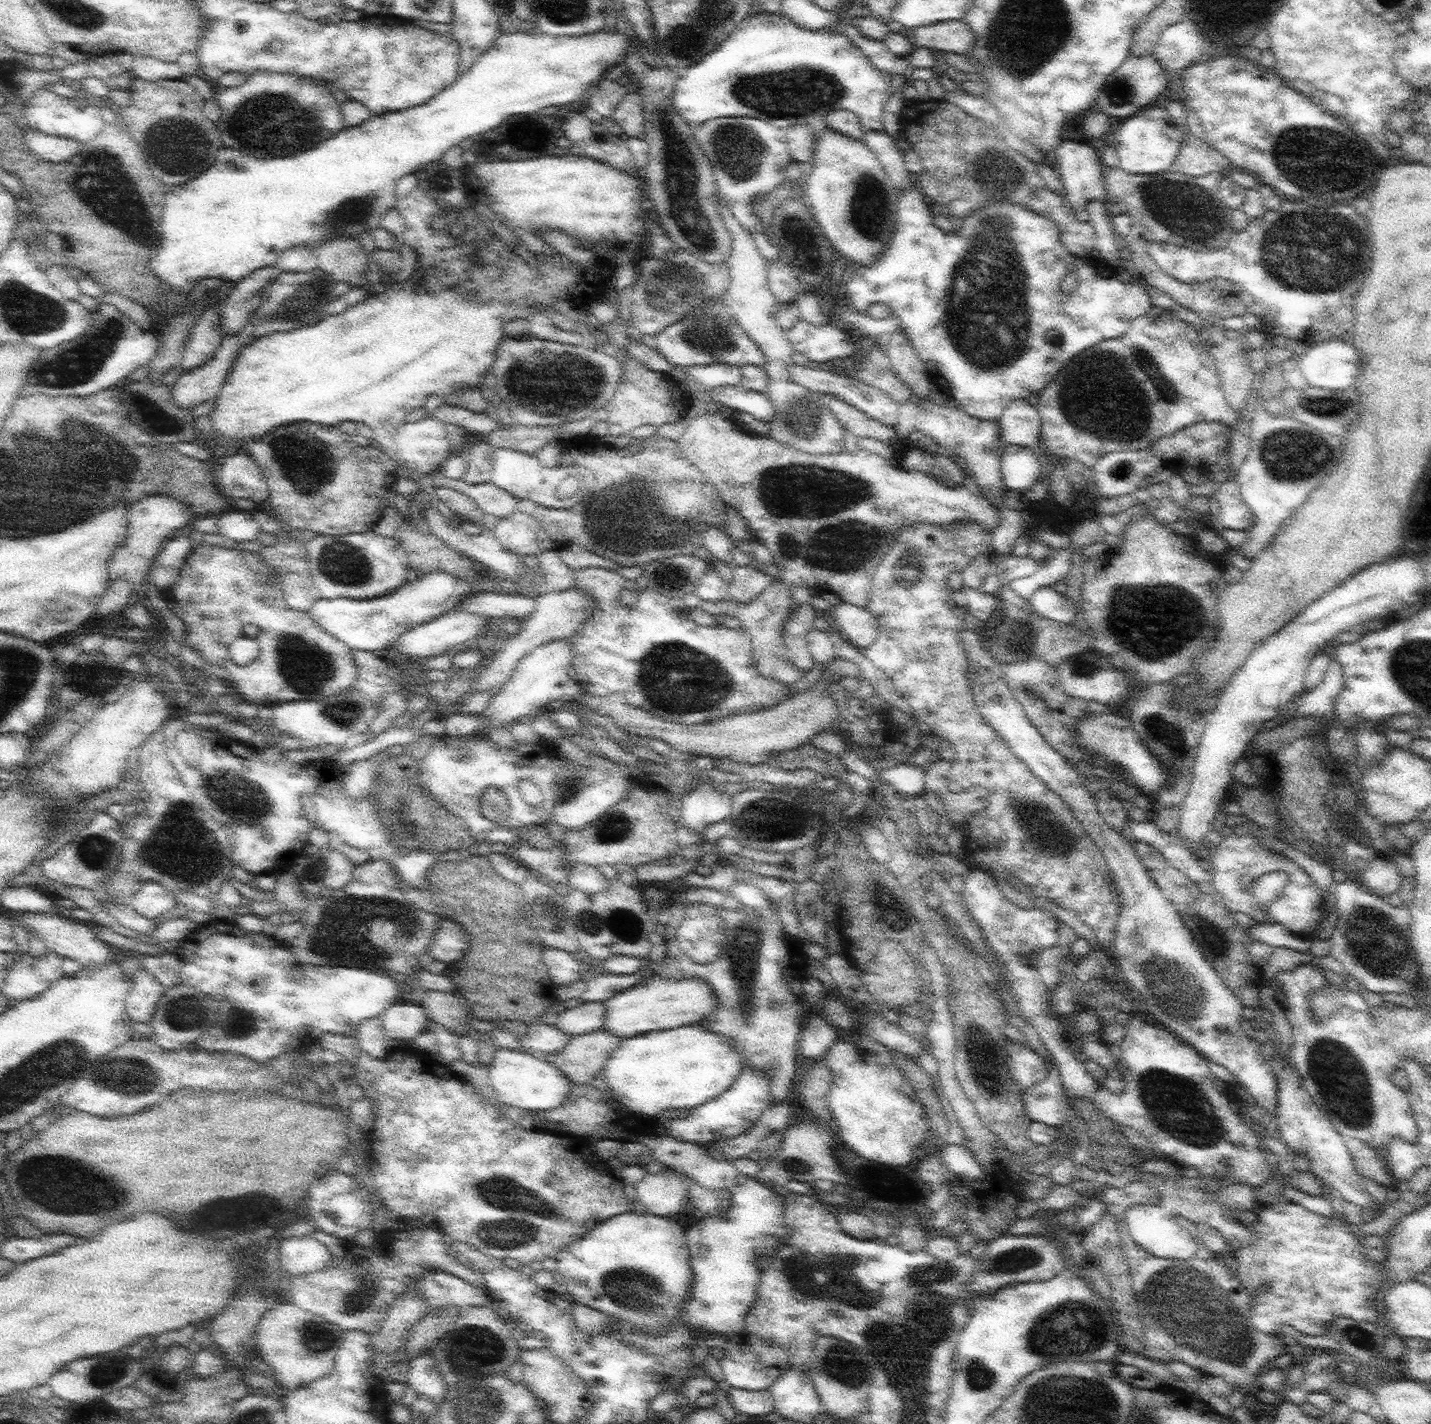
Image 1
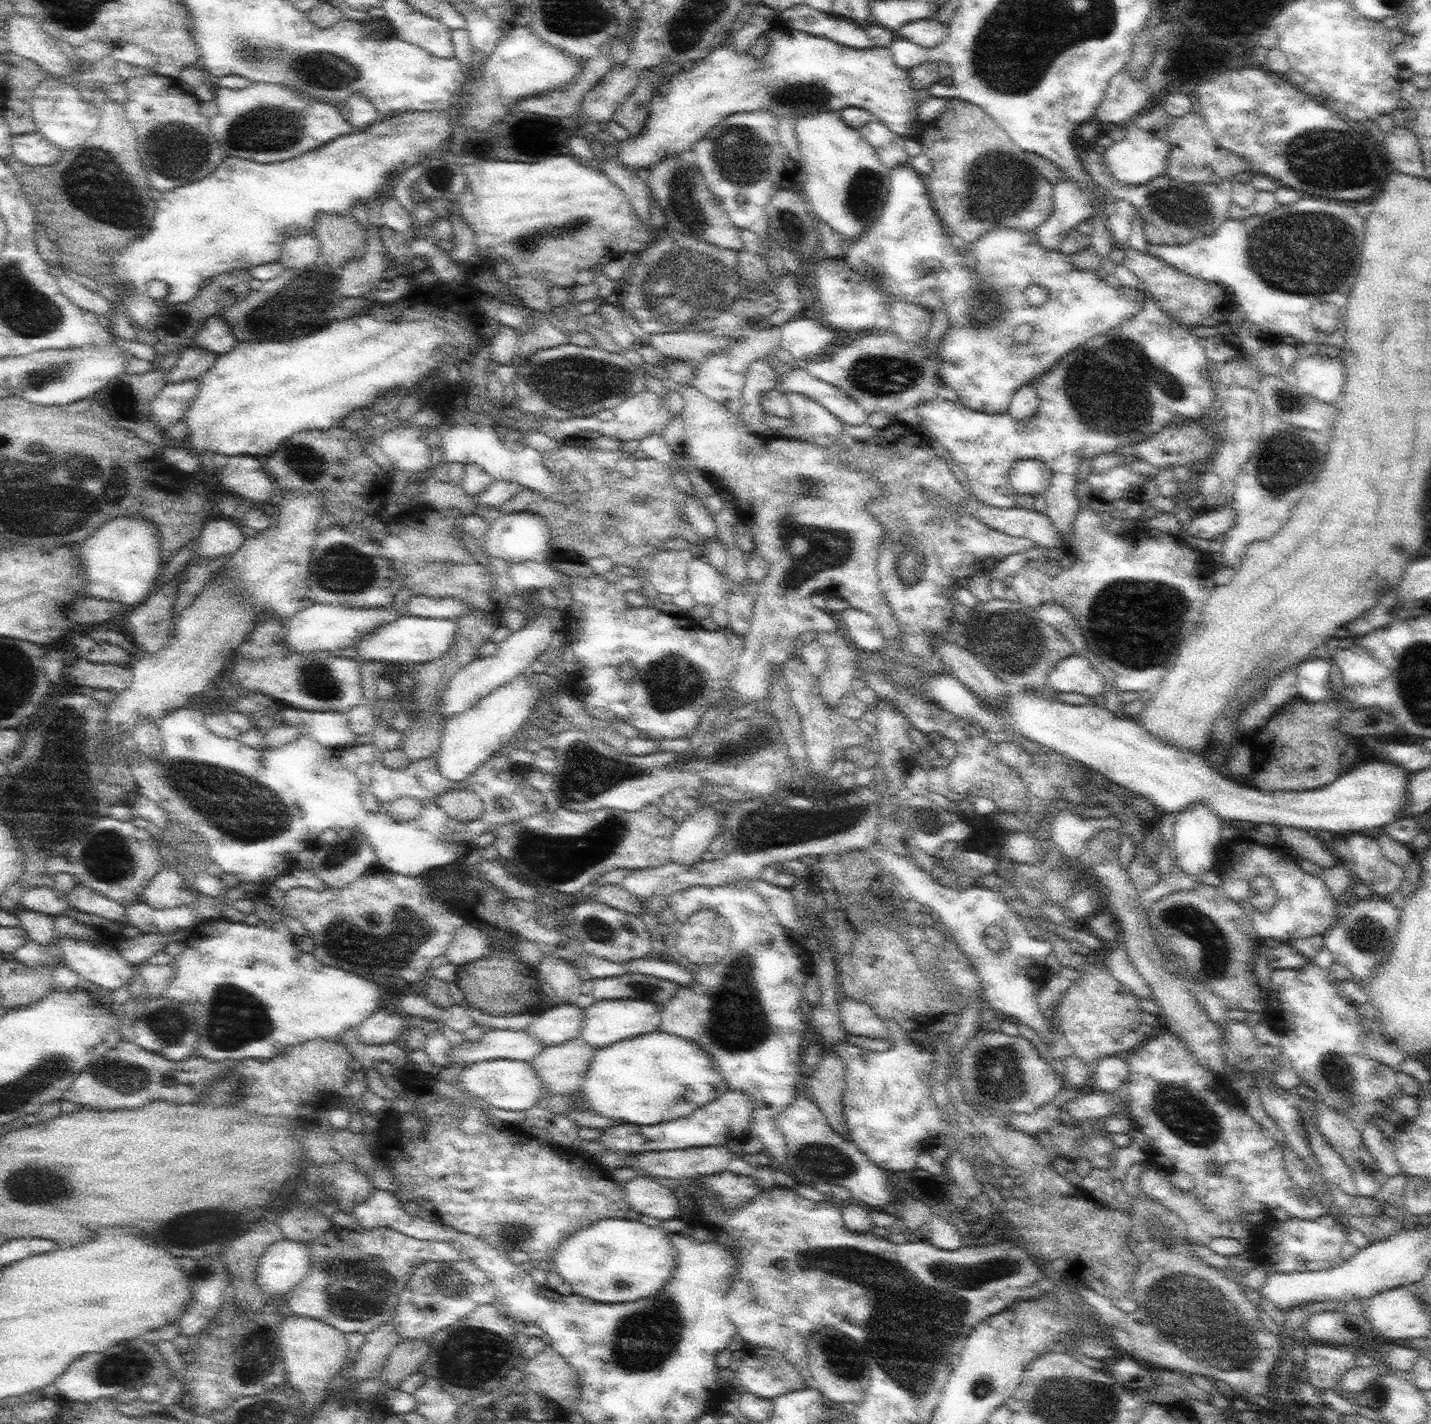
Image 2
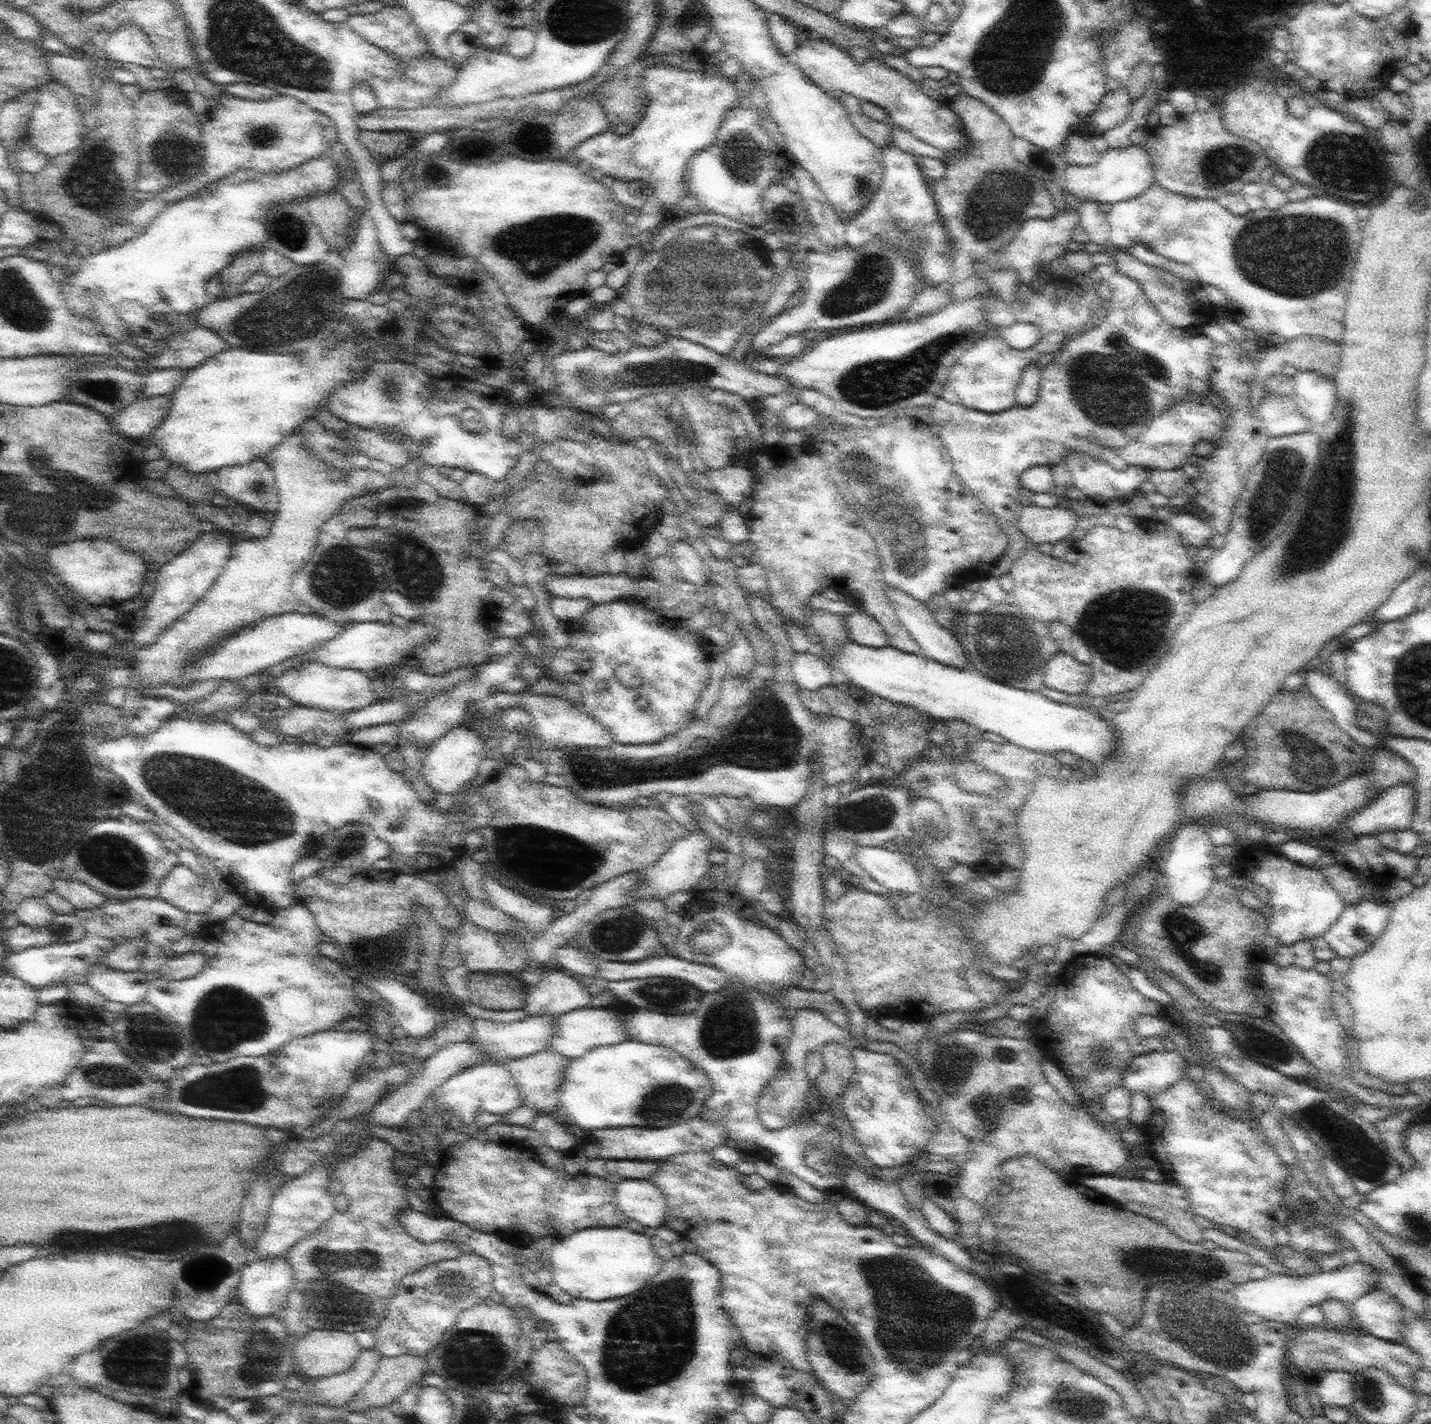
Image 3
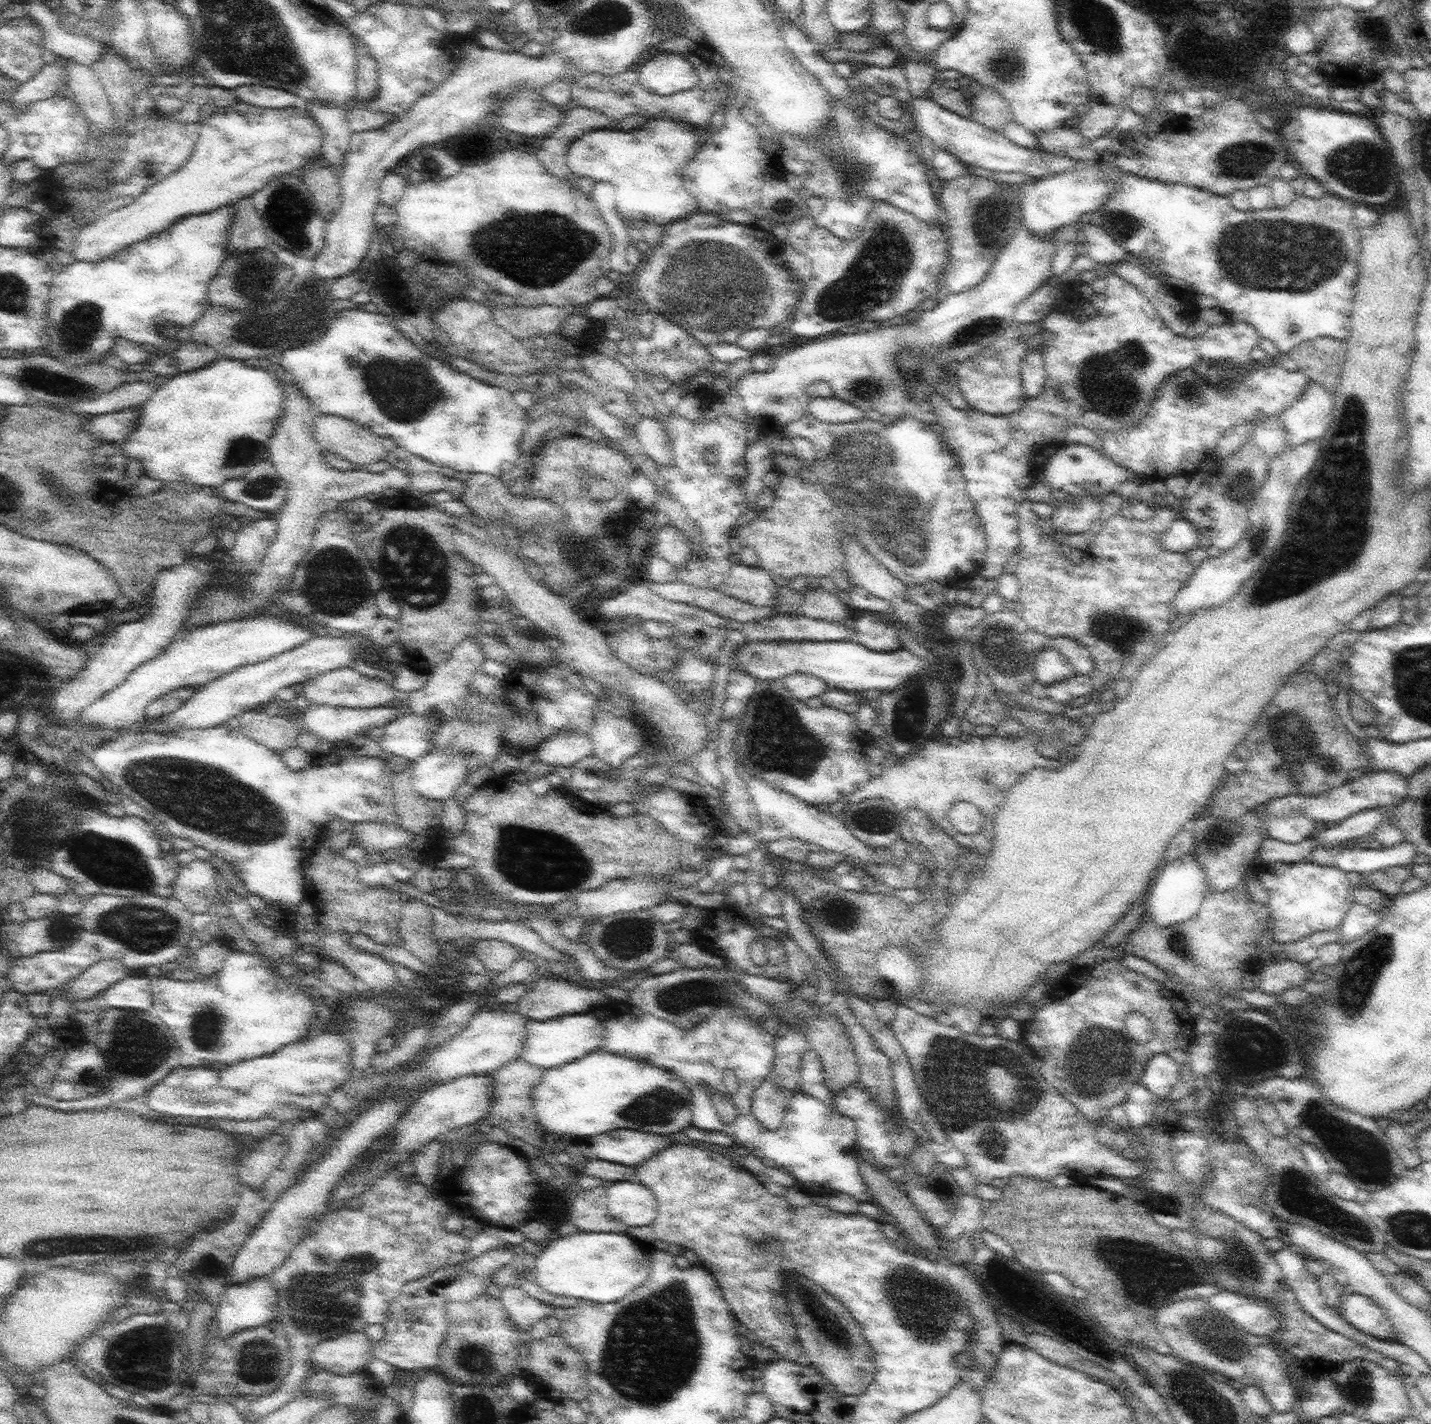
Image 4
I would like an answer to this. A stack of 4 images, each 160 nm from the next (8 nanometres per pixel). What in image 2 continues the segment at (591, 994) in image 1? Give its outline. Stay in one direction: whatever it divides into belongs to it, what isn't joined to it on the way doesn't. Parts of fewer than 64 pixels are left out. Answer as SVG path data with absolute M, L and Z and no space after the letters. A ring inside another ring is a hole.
M628 973L610 978L592 979L591 994L596 1000L641 998L663 1007L674 998L678 983L640 973Z

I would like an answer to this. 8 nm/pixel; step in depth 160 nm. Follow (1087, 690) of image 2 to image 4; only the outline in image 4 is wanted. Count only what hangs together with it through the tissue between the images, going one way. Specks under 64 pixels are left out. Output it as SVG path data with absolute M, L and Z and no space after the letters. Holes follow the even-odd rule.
M1052 645L1036 655L1034 674L1036 682L1045 686L1056 685L1076 676L1074 667Z

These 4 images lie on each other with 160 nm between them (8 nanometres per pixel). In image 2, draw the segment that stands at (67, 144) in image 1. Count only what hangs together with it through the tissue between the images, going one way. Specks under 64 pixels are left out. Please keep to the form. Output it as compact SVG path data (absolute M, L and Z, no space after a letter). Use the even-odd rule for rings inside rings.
M40 133L13 136L13 153L20 162L30 166L47 166L58 163L64 151L44 139Z

